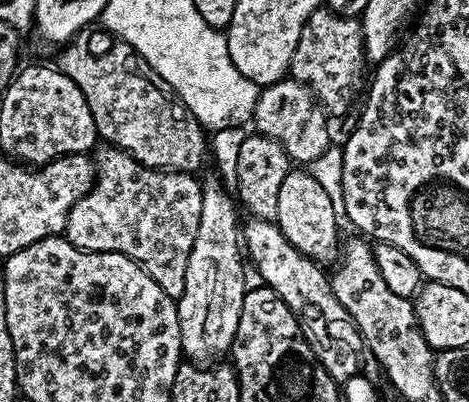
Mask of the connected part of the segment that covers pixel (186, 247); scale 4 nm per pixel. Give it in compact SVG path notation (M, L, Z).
M102 145L95 154L93 187L71 208L63 236L90 254L111 252L135 260L176 300L187 284L187 260L191 260L199 212L203 212L203 186L193 178L192 173L180 170L152 170L136 162L126 149Z

